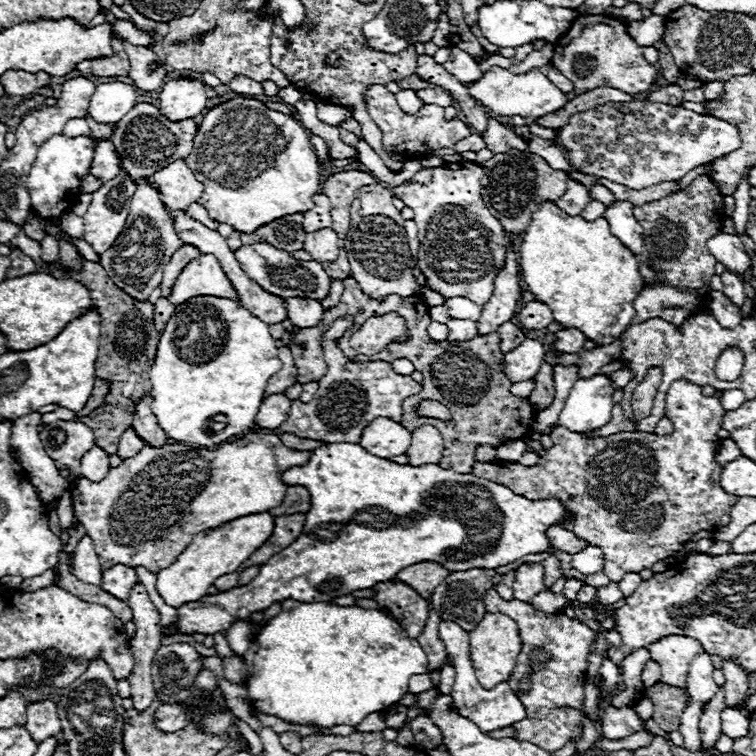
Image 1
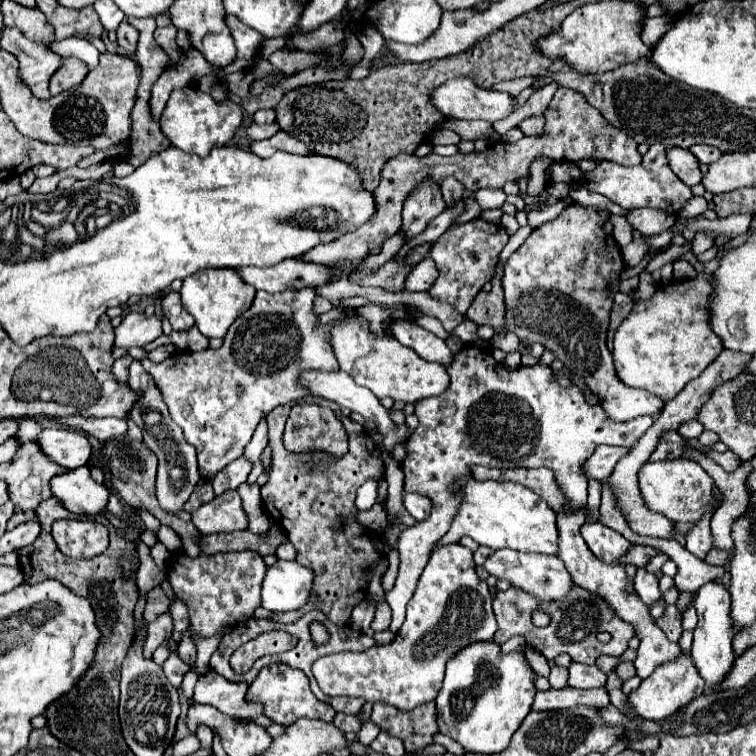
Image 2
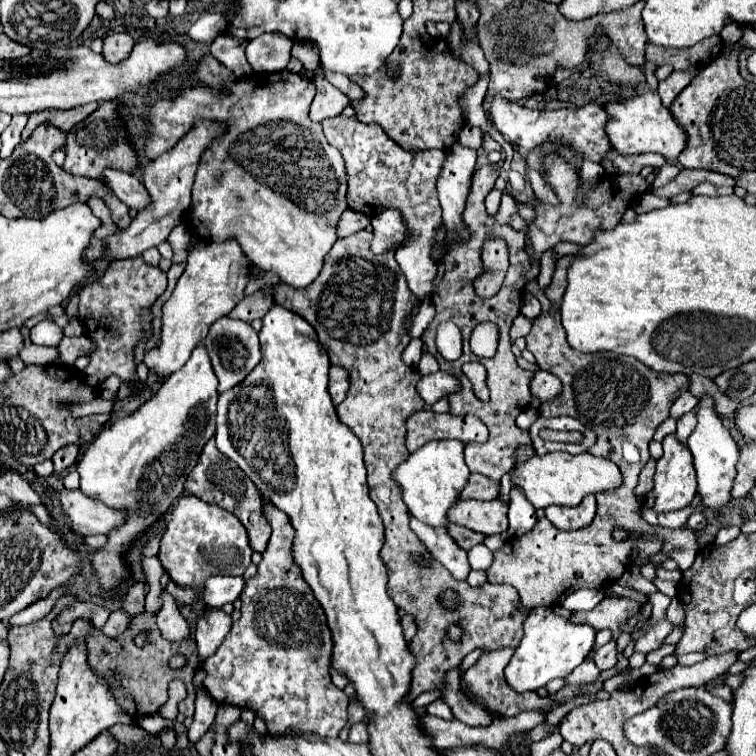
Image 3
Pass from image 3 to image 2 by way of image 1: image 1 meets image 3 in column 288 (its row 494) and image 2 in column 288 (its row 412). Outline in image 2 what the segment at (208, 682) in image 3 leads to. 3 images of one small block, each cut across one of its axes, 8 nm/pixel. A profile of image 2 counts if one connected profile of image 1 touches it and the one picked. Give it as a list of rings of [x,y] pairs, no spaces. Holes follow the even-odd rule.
[[[270,664],[260,670],[256,680],[248,688],[246,702],[260,702],[264,706],[264,716],[284,726],[292,724],[292,720],[298,720],[298,718],[318,718],[331,723],[336,715],[336,711],[329,704],[314,698],[304,672],[282,664]]]

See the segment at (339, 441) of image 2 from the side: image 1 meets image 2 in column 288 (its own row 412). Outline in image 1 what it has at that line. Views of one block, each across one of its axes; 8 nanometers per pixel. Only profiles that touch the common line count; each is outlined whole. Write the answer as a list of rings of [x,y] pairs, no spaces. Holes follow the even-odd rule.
[[[422,400],[422,402],[418,404],[416,412],[418,412],[420,416],[428,416],[428,418],[452,420],[452,414],[450,414],[450,410],[448,410],[444,404],[436,402],[436,400]]]

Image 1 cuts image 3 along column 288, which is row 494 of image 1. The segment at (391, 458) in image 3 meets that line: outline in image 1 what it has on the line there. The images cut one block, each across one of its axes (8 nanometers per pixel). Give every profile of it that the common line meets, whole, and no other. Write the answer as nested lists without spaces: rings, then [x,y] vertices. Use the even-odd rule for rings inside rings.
[[[290,486],[284,498],[284,506],[276,506],[270,510],[272,516],[288,516],[296,512],[308,512],[310,510],[310,492],[304,486]]]

